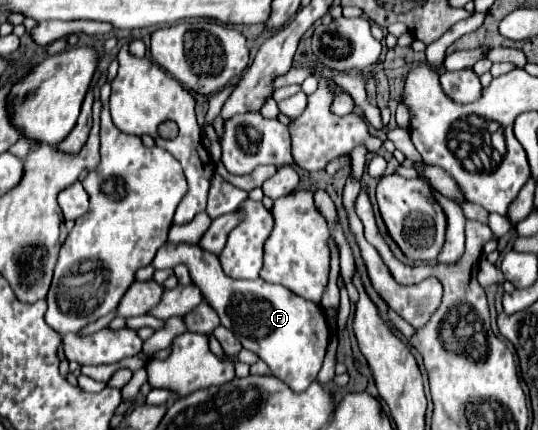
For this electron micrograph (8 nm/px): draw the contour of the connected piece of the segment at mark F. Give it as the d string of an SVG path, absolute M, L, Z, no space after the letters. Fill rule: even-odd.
M164 243L152 265L154 269L166 269L180 263L190 269L192 283L200 287L204 301L216 309L222 325L236 333L242 347L254 351L270 367L270 373L290 385L292 391L306 391L322 367L330 339L328 321L324 319L320 305L294 295L282 285L272 285L262 279L246 283L230 279L224 275L214 253L190 243Z

